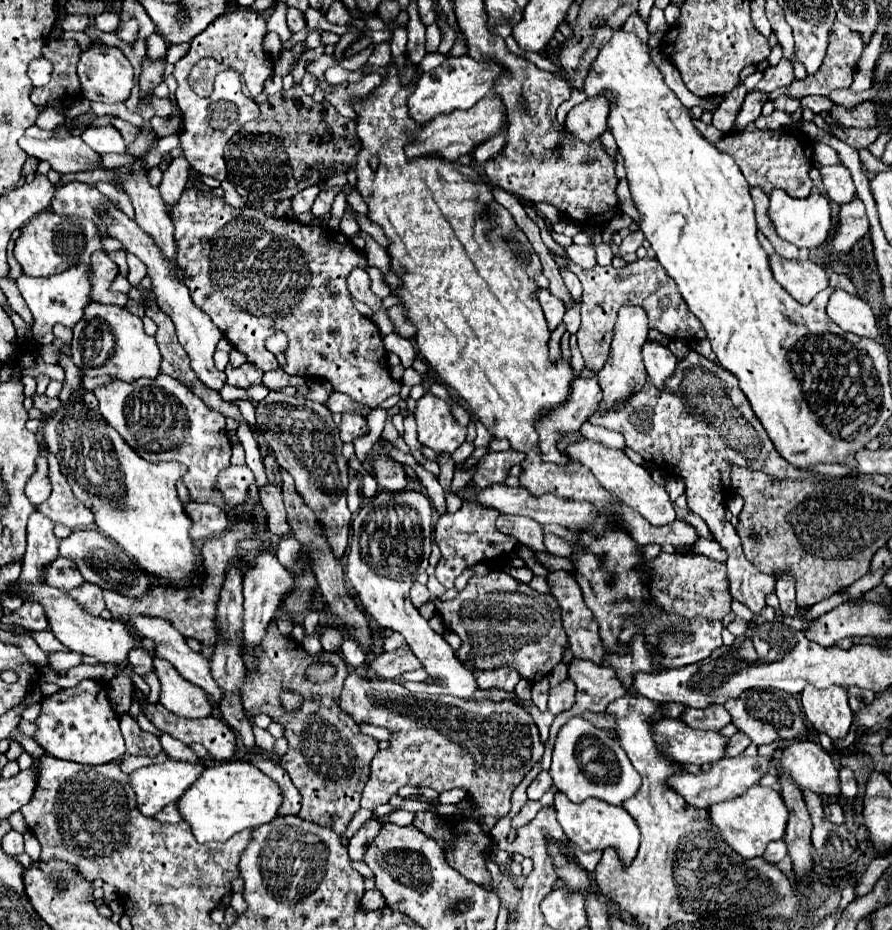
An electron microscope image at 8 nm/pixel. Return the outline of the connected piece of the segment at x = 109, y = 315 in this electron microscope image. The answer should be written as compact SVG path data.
M93 302L85 308L85 316L73 328L73 362L85 376L107 374L111 378L129 382L139 378L155 378L161 368L161 354L153 336L143 332L141 318L133 316L121 306L105 306Z

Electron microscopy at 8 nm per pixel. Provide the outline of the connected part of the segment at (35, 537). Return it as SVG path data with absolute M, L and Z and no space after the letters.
M35 512L29 518L29 528L27 528L27 552L23 558L23 570L21 570L21 580L27 584L39 584L45 582L41 568L51 564L51 560L59 558L59 542L53 534L51 520L43 516L41 512Z

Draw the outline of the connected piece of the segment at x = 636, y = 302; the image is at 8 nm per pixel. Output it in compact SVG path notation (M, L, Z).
M551 252L553 260L557 262L559 270L563 270L565 266L579 278L579 282L583 284L583 304L581 304L581 326L577 332L577 344L579 350L583 354L585 366L589 370L599 372L603 368L603 364L609 358L609 348L611 348L611 340L613 340L613 328L615 328L615 320L617 320L617 312L623 306L641 306L647 312L647 320L649 320L649 328L659 330L661 334L669 336L671 340L701 340L705 338L705 330L699 324L699 320L695 318L695 314L691 314L691 310L687 308L685 300L681 298L677 284L667 276L667 272L663 270L663 266L655 260L655 258L643 258L637 262L627 264L625 268L613 268L613 266L595 266L591 270L583 270L577 264L565 264L565 260L557 254Z

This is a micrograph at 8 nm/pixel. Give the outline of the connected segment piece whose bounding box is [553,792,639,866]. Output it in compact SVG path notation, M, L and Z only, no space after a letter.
M557 792L553 806L557 810L557 820L563 828L563 832L583 852L595 852L595 850L603 852L607 848L613 848L619 854L619 860L623 862L623 866L629 866L631 858L637 856L639 828L623 806L611 806L611 804L607 804L603 800L595 800L595 798L585 800L583 804L575 804L575 802L567 800L567 796L563 796L561 792Z

